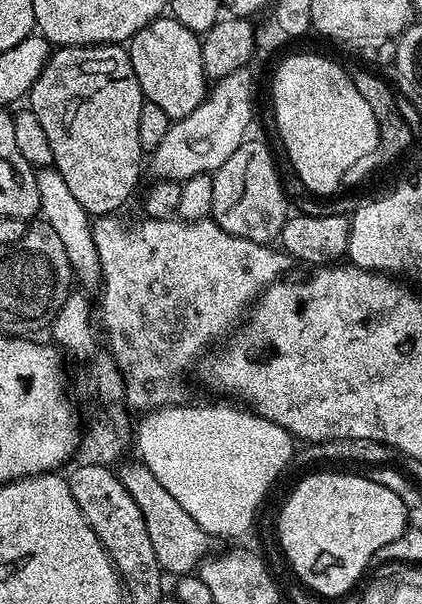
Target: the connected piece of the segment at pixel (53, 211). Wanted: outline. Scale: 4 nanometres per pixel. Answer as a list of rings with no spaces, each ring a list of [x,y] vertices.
[[[42,167],[37,170],[37,174],[36,187],[40,191],[38,208],[52,231],[56,231],[60,243],[64,243],[64,251],[68,251],[71,274],[76,278],[77,284],[79,281],[82,285],[97,286],[102,281],[102,264],[94,238],[94,221],[91,214],[87,213],[84,207],[80,207],[80,202],[72,195],[68,183],[64,183],[64,175],[60,175],[57,169]]]

